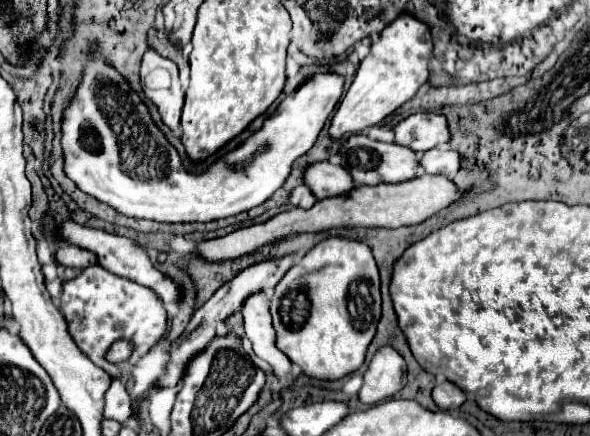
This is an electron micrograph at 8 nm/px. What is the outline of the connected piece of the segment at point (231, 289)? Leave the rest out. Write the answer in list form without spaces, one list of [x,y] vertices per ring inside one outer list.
[[[285,256],[281,260],[269,260],[269,262],[261,262],[261,264],[255,264],[247,270],[243,270],[241,274],[237,274],[233,280],[229,280],[225,286],[221,286],[191,318],[191,322],[187,324],[187,328],[183,330],[183,334],[173,342],[171,346],[171,362],[167,364],[167,374],[163,378],[159,378],[157,386],[175,386],[185,370],[187,370],[187,362],[191,362],[191,358],[195,358],[195,354],[201,354],[205,348],[207,348],[207,342],[211,342],[211,338],[215,338],[217,334],[217,324],[219,322],[225,322],[229,316],[233,316],[235,312],[239,312],[243,308],[243,302],[251,296],[251,294],[257,294],[257,292],[263,292],[263,290],[275,290],[275,286],[279,284],[279,280],[283,278],[283,274],[295,264],[297,256]]]

